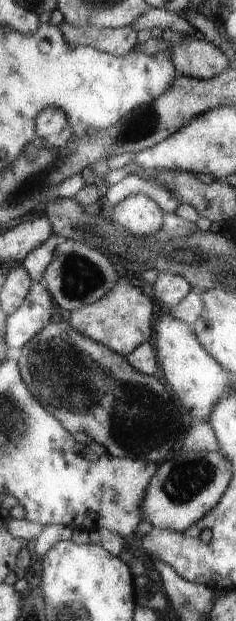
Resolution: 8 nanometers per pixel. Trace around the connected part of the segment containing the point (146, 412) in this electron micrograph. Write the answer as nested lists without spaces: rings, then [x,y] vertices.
[[[67,321],[51,322],[26,341],[22,345],[17,365],[20,379],[28,387],[32,397],[42,401],[40,407],[44,411],[56,417],[68,433],[86,433],[112,457],[134,457],[160,463],[171,454],[170,447],[176,447],[176,443],[180,443],[180,437],[184,435],[182,413],[176,409],[176,403],[156,377],[140,375],[130,367],[124,356],[86,339],[78,331],[74,331]]]

